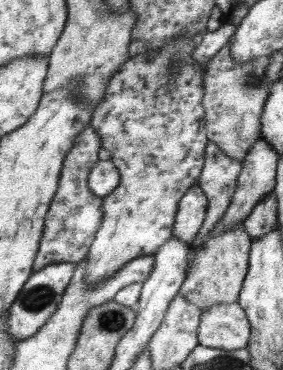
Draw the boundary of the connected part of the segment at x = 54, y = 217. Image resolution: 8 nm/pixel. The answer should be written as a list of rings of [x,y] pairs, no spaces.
[[[90,125],[78,135],[74,148],[66,157],[61,187],[47,217],[44,239],[34,267],[35,272],[55,263],[80,264],[86,261],[92,251],[105,220],[105,199],[98,196],[90,186],[90,175],[100,161],[102,147],[101,132]]]

